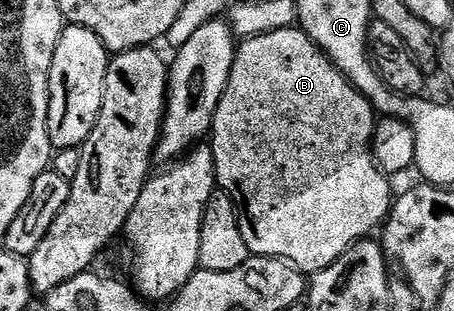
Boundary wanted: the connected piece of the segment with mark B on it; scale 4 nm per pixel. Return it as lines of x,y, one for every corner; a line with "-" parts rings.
298,26
286,27
285,29
277,29
276,31
270,31
264,35
255,35
252,39
242,40
238,44
235,52
235,60
233,61
233,69
231,70
231,76
229,77
229,85
225,89
225,93
221,97
221,101
217,105
217,113
215,114
215,121
213,124
213,134
209,139
209,146
211,152
215,154
215,178
218,186
222,190
230,193
237,200
238,206
241,208
241,218
239,224
241,225
241,233
245,237
245,245
248,252
252,256
267,256
273,259
286,260
287,263
294,265
299,271
303,273
314,273
317,271
324,271
329,265
333,265
344,255
348,249
355,246
356,243
366,240
367,235
371,230
378,228
380,224
386,220
387,216
391,214
391,205
393,202
393,194
391,195
391,183
392,180
388,176
384,175
379,170
379,166
375,164
375,158
371,156
371,138
375,136
375,124
377,122
377,112
374,107
371,106
371,102
365,98
362,93
358,91
350,81
342,75
337,68
331,64
331,59
320,49
312,39
305,34

